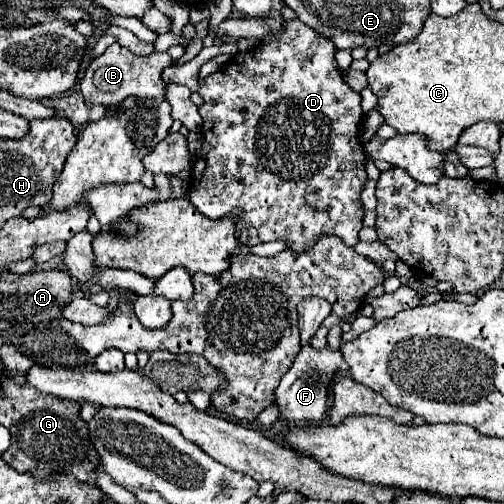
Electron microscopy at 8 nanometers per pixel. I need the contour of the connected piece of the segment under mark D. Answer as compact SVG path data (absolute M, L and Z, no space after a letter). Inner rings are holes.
M289 20L283 22L283 30L279 30L277 40L271 40L267 44L259 44L247 52L239 52L233 62L205 78L203 84L199 84L199 94L205 100L205 104L199 108L199 114L203 118L203 150L201 154L195 156L195 164L191 170L191 188L189 188L189 200L191 204L207 218L211 220L221 220L225 216L233 216L237 222L237 240L239 244L245 246L255 246L261 242L271 242L271 240L285 240L289 250L295 254L307 252L321 236L337 236L341 238L347 246L355 246L359 242L359 230L363 228L363 206L361 206L361 190L367 180L365 172L365 158L363 158L363 146L359 140L359 128L363 122L363 110L361 110L361 94L355 92L341 76L337 70L337 60L335 60L337 48L335 44L317 34L315 30L309 30L303 22Z

